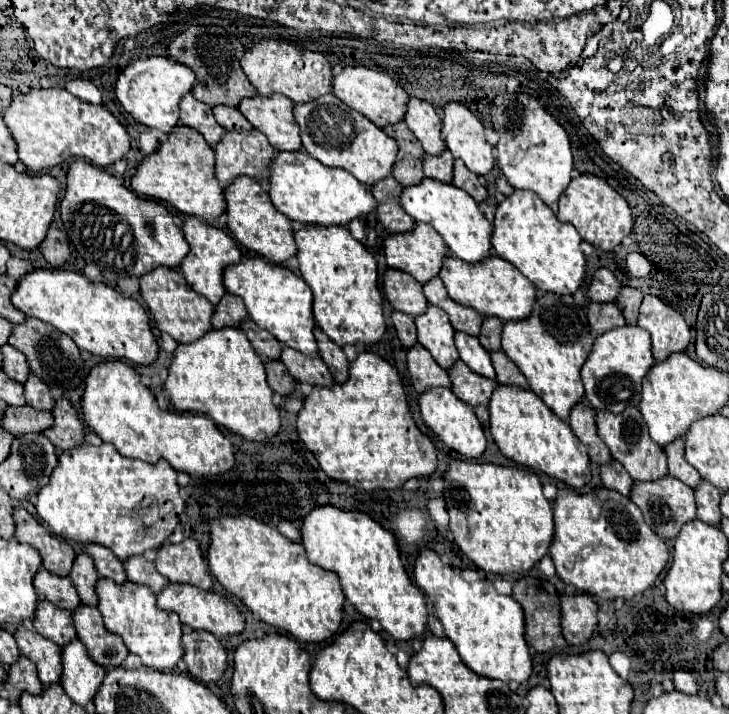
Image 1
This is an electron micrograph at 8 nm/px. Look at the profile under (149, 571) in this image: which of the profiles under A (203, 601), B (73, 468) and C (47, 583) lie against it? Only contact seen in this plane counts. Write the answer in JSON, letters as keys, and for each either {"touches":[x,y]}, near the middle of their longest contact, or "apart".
{"A":{"touches":[161,589]},"B":{"touches":[133,555]},"C":"apart"}

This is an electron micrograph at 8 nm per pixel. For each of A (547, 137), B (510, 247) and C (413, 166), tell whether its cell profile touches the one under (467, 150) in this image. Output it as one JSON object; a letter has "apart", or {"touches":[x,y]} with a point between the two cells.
{"A":{"touches":[495,154]},"B":"apart","C":"apart"}

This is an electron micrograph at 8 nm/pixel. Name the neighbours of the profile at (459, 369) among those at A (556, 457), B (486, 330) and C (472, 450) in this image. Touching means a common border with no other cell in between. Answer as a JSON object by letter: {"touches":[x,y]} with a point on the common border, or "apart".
{"A":{"touches":[491,394]},"B":"apart","C":{"touches":[460,399]}}

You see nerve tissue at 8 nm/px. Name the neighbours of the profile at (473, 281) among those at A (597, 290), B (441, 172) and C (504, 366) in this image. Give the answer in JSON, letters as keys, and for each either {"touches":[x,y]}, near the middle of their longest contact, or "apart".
{"A":"apart","B":"apart","C":"apart"}

